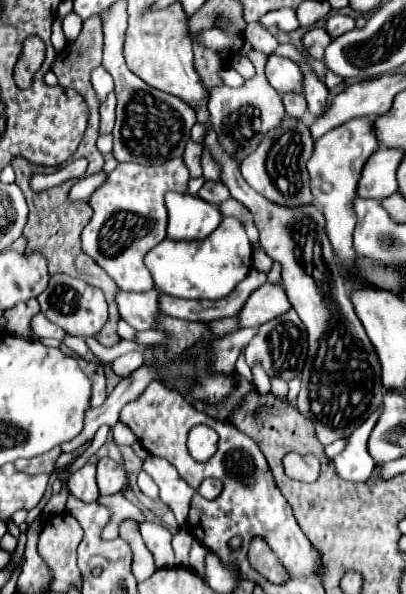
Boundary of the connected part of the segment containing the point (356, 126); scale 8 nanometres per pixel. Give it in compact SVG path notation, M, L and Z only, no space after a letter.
M369 118L349 120L327 134L323 134L319 140L315 140L313 156L307 162L307 172L311 176L311 194L315 204L323 210L323 216L327 220L327 236L331 240L331 246L339 260L351 262L355 258L353 250L353 228L355 228L355 214L351 214L351 202L355 200L355 186L359 182L359 170L363 168L363 162L375 152L379 144L375 142L375 134L371 130Z

